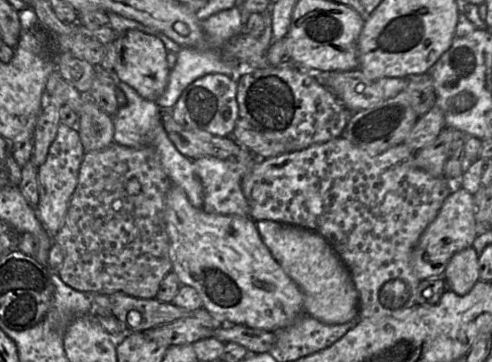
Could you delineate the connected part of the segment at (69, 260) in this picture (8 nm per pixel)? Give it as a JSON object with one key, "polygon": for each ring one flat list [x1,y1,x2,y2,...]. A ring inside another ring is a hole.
{"polygon":[[113,142,104,149,86,153,65,223,54,236,54,244,64,253,62,265,57,272,60,279,85,294,121,292,136,298,155,298,161,281,172,271,165,222,166,201,172,185,156,150,151,146,132,148]]}

